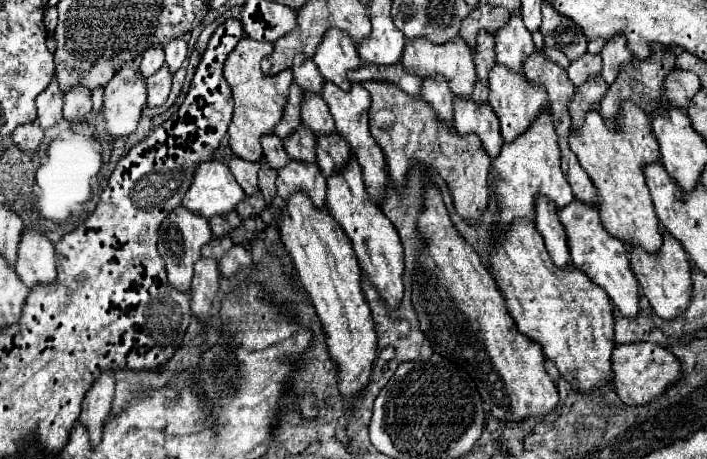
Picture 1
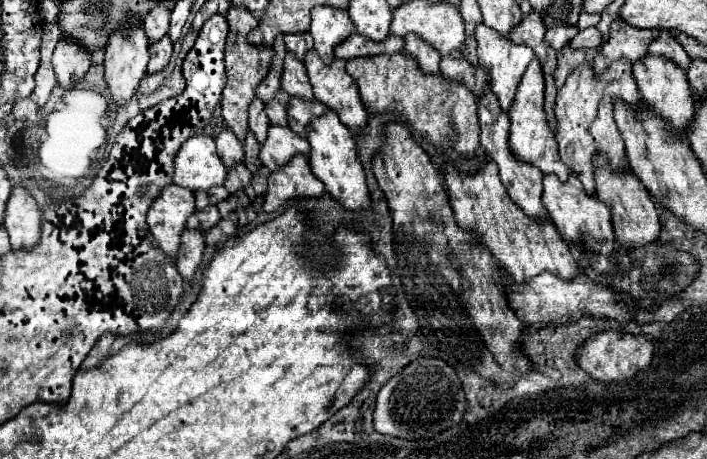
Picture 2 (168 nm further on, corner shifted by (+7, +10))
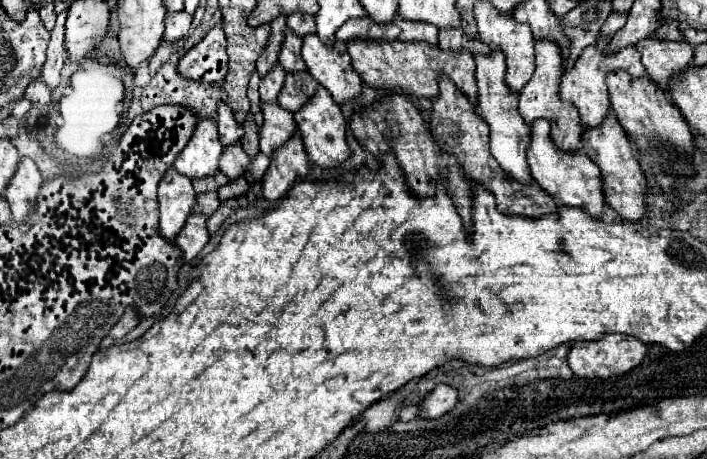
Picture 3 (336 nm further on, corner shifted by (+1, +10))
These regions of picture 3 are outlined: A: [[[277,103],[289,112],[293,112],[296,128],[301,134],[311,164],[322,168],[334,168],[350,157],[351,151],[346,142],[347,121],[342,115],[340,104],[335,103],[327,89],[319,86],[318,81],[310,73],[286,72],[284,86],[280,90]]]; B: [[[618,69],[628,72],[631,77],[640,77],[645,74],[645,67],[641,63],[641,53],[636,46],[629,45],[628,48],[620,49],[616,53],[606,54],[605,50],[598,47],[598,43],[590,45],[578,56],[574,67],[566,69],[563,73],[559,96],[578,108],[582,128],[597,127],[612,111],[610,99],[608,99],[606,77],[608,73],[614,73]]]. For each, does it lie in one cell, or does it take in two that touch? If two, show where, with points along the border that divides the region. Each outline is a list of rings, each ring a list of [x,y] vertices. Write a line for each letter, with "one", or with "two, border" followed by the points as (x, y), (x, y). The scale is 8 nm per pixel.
A: two, border (319, 86), (315, 93), (293, 112)
B: one

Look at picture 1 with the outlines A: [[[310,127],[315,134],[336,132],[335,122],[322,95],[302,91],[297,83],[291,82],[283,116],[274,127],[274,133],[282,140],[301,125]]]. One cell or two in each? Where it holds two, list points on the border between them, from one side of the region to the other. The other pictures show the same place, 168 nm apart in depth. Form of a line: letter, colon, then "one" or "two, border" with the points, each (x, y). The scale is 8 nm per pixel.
A: two, border (302, 91), (299, 107), (301, 121)

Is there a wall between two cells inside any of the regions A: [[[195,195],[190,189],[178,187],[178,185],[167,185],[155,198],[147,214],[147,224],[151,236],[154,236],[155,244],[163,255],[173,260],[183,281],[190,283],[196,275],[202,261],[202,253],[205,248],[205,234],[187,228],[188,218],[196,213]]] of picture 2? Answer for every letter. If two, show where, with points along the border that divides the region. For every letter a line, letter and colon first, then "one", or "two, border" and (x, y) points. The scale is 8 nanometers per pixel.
A: two, border (186, 227), (180, 235), (179, 249), (174, 256), (174, 260)

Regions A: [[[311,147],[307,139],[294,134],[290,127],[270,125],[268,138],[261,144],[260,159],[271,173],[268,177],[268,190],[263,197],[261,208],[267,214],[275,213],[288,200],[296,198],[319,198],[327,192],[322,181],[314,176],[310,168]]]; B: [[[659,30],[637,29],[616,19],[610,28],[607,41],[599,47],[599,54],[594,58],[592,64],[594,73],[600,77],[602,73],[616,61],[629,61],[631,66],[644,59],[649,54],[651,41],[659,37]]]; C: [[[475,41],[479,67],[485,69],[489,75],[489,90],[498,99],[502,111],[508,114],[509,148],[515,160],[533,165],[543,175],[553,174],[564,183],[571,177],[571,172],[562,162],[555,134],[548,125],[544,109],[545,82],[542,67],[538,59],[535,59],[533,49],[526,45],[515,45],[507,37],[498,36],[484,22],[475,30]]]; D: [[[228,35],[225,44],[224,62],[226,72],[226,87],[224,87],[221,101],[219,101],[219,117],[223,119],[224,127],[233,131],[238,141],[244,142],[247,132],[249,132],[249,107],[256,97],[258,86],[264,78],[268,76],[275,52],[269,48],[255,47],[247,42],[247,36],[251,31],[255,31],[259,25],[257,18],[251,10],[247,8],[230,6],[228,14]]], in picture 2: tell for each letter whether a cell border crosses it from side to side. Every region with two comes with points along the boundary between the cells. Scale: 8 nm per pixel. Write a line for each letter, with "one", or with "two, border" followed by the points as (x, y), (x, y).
A: two, border (308, 160), (303, 155), (294, 155), (277, 170), (271, 172)
B: one
C: two, border (534, 59), (527, 65), (507, 112)
D: one

